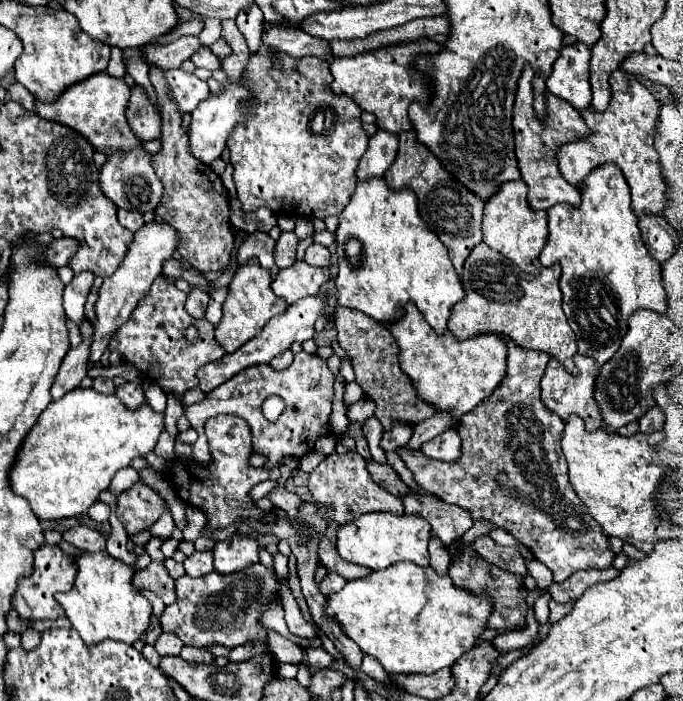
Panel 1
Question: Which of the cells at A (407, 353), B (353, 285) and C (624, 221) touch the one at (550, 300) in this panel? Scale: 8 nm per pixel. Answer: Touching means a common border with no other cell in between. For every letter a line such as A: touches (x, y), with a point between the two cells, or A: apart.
A: touches (475, 336)
B: touches (456, 303)
C: touches (562, 303)

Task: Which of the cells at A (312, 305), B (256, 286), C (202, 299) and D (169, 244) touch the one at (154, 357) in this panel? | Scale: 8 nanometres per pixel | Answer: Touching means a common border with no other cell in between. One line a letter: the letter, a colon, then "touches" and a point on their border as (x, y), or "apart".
A: touches (204, 365)
B: touches (217, 342)
C: touches (188, 313)
D: touches (132, 311)

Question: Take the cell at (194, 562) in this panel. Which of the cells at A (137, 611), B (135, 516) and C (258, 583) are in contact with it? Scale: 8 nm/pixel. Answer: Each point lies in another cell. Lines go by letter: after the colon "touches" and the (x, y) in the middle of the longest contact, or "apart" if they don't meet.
A: apart
B: apart
C: touches (199, 576)

